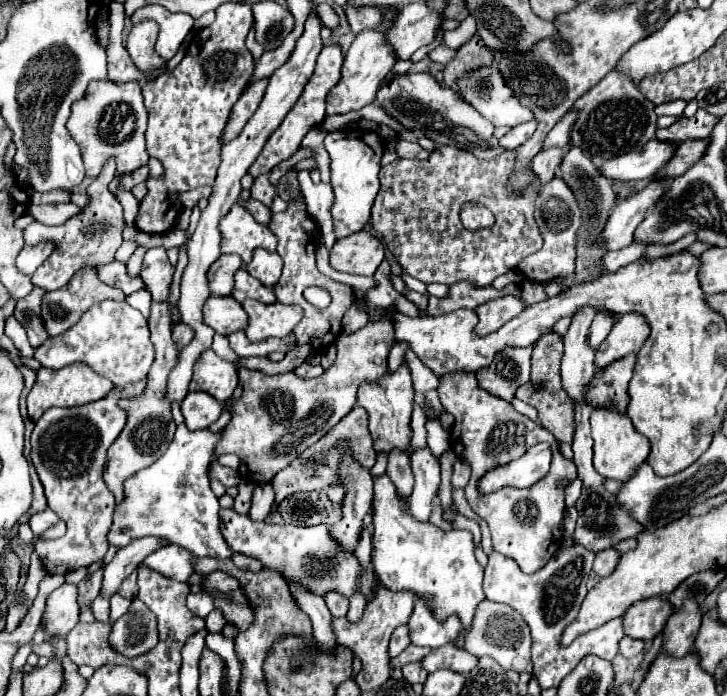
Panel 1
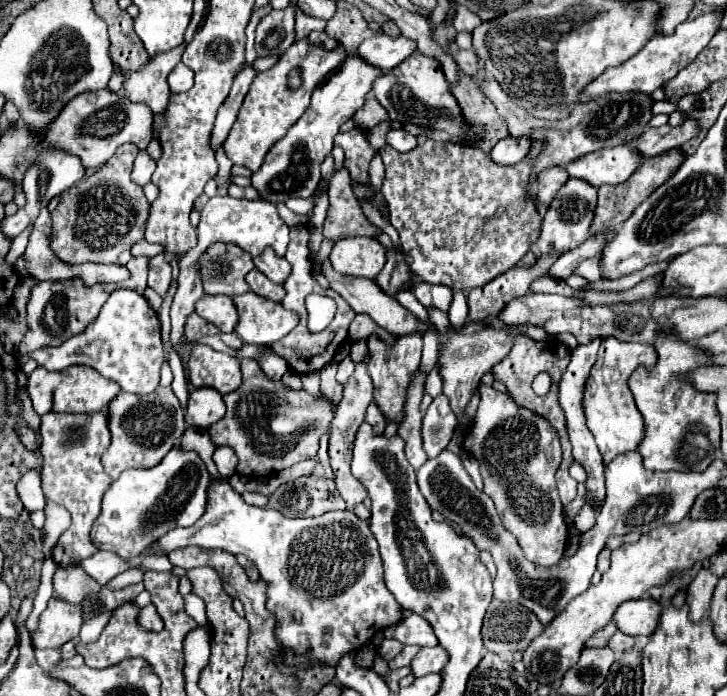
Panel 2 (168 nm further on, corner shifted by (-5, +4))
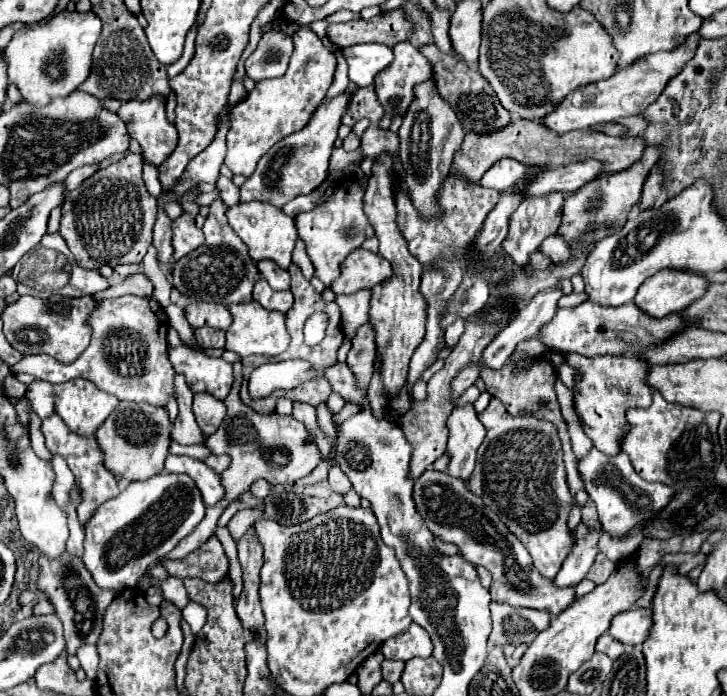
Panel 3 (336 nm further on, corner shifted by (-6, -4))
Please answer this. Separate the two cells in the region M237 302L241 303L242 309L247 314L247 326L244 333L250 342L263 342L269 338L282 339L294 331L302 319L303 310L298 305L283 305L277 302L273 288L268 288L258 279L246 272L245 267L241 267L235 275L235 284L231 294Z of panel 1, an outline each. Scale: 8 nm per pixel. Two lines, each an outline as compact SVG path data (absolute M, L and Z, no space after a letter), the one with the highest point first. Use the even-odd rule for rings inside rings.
M244 266L235 275L235 284L231 296L239 303L244 302L246 298L253 298L261 304L274 304L277 301L273 288L268 288L248 274Z
M253 298L241 302L247 314L244 333L250 342L263 342L269 338L282 339L294 331L302 319L303 310L298 305L261 304Z

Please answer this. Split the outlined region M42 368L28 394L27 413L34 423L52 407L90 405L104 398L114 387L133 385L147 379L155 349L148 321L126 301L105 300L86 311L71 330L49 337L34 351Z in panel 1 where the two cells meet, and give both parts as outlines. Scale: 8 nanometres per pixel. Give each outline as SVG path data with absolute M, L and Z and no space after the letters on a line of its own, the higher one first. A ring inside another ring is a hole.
M105 300L86 311L71 330L57 337L49 337L34 351L42 367L62 369L69 364L82 362L108 378L115 387L133 385L147 379L154 363L155 349L151 341L148 321L126 301Z
M82 362L69 364L62 369L42 367L37 372L35 383L26 398L27 413L34 423L37 423L42 414L52 407L72 408L90 405L91 402L104 398L115 387L110 379L98 375Z

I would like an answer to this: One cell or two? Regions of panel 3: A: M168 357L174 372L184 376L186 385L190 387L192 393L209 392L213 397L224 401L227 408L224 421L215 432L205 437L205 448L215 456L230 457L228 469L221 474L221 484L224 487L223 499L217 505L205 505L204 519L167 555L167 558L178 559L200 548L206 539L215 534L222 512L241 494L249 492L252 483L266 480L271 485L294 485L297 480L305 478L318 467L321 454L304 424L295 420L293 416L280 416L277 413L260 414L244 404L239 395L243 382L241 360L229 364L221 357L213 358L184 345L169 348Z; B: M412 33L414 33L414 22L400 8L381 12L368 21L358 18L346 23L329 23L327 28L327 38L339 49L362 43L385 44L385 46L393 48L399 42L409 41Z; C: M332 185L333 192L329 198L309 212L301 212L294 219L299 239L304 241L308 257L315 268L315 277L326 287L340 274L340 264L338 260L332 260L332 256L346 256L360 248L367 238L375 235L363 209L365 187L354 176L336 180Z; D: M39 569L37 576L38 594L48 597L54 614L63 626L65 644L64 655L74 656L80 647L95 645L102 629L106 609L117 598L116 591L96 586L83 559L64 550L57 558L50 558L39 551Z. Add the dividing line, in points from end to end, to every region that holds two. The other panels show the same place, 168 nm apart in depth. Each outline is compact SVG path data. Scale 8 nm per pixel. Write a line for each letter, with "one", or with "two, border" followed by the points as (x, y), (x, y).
A: two, border (233, 364), (232, 386), (224, 400)
B: one
C: one
D: one

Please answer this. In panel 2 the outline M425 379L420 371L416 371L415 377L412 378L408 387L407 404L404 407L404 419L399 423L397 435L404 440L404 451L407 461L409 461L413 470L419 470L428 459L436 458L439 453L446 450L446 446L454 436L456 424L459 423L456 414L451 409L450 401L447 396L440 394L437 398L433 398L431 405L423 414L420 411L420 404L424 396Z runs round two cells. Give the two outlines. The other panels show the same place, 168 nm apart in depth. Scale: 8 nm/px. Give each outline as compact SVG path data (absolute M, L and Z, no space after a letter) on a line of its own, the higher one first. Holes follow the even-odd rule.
M416 371L408 387L407 404L404 407L404 419L399 423L397 435L404 440L404 451L407 461L413 470L419 470L427 462L428 457L422 448L422 411L420 404L424 396L425 379L420 371Z
M440 394L433 398L431 405L422 415L422 448L428 459L436 458L439 453L446 450L446 446L454 436L458 418L451 409L447 396Z

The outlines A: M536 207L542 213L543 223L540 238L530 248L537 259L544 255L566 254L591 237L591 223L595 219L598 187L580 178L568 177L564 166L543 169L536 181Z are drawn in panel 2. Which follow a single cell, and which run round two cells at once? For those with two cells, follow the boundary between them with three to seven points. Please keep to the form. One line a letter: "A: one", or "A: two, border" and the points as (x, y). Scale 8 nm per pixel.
A: two, border (568, 177), (554, 195), (542, 213)

